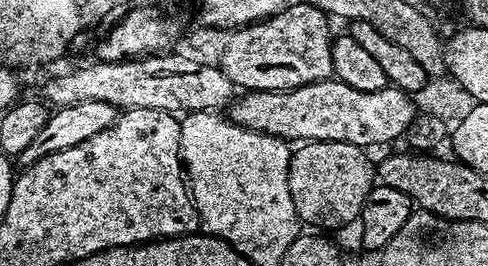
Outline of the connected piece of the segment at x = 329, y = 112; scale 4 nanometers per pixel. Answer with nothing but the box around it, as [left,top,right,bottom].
[227,79,418,147]

